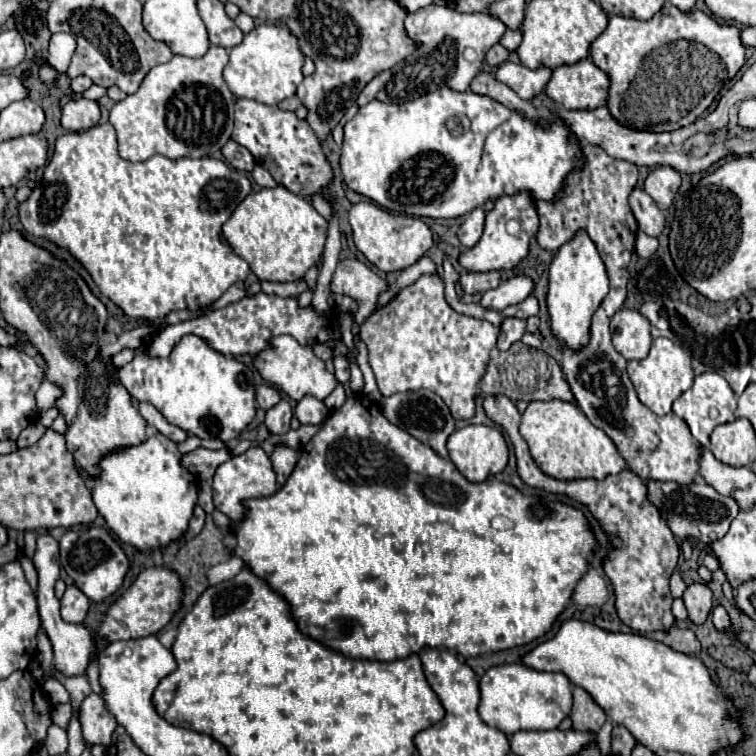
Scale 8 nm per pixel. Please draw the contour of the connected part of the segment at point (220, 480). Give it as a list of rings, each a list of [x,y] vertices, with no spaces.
[[[251,447],[243,455],[231,457],[227,463],[219,465],[219,469],[215,471],[215,477],[213,477],[213,503],[233,523],[241,523],[247,515],[243,501],[257,499],[257,497],[269,497],[269,495],[275,495],[275,491],[277,491],[275,471],[271,467],[269,455],[261,447]]]

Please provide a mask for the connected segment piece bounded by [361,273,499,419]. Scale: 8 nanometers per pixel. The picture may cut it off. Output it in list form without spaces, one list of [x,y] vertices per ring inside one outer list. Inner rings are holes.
[[[437,273],[419,277],[411,287],[403,289],[391,303],[375,309],[361,327],[361,339],[369,351],[369,365],[375,373],[379,391],[387,397],[399,391],[429,389],[435,391],[451,409],[455,419],[469,419],[475,413],[475,387],[485,373],[485,365],[495,347],[499,327],[489,321],[461,315],[453,311],[443,295],[443,281]]]

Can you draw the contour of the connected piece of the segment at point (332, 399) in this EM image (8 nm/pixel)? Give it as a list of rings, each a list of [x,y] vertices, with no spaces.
[[[338,382],[337,387],[335,388],[335,390],[333,390],[331,395],[329,395],[324,400],[324,403],[329,410],[337,410],[341,408],[341,406],[345,403],[346,398],[347,397],[344,391],[343,384]]]

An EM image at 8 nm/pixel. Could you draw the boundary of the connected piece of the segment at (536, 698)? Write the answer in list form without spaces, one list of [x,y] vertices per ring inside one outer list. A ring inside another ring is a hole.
[[[505,663],[491,667],[479,683],[481,719],[511,737],[517,731],[547,731],[557,729],[557,725],[571,713],[573,693],[571,683],[563,673],[543,673],[535,671],[523,663]]]

